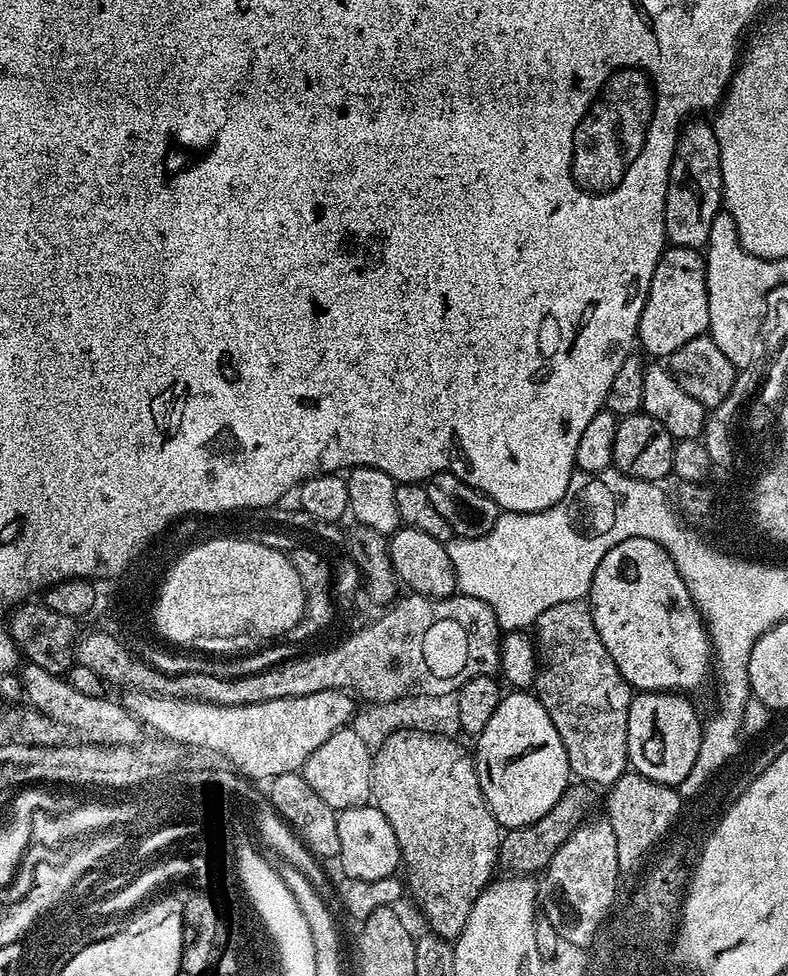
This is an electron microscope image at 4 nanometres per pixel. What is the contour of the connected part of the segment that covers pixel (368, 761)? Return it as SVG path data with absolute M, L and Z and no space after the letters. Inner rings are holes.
M352 726L335 732L310 758L304 763L302 775L306 782L310 782L310 790L322 798L332 808L343 810L362 806L372 800L372 758L374 752L371 747L362 742Z

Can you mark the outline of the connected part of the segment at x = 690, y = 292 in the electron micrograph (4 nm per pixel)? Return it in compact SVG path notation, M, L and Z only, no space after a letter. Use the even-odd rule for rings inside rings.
M665 247L658 266L654 266L654 278L650 278L646 306L642 306L642 318L636 331L639 347L644 347L643 351L652 358L671 357L673 352L686 346L686 342L705 335L709 322L704 256L694 248Z

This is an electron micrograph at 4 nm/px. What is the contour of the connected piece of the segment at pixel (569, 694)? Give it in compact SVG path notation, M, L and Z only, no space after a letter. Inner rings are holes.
M587 599L558 602L558 606L550 606L550 610L546 610L536 619L534 643L538 661L534 692L542 702L546 714L550 714L566 746L566 758L571 775L589 786L597 786L596 784L611 786L630 768L626 722L630 714L634 689L624 681L618 666L614 666L614 658L610 658L606 646L602 646L602 638L594 626L592 610Z

